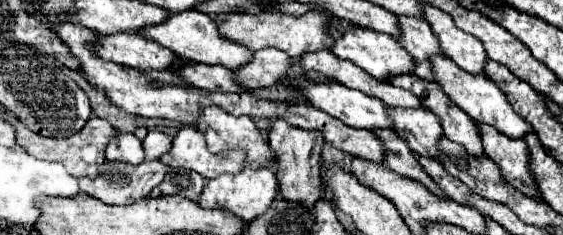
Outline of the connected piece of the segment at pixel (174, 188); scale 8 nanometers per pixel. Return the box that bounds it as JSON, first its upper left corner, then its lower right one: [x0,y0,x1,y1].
[150,169,204,201]

